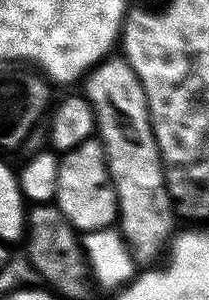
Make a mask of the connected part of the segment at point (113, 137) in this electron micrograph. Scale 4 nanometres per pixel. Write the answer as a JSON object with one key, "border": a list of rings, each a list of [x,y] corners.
{"border":[[[111,55],[99,61],[86,74],[85,85],[84,96],[94,109],[96,133],[106,150],[106,166],[110,168],[110,179],[118,193],[120,232],[135,262],[157,262],[154,260],[163,256],[175,236],[176,214],[170,204],[170,192],[166,189],[162,156],[158,154],[154,129],[150,126],[150,108],[144,87],[122,55]]]}

